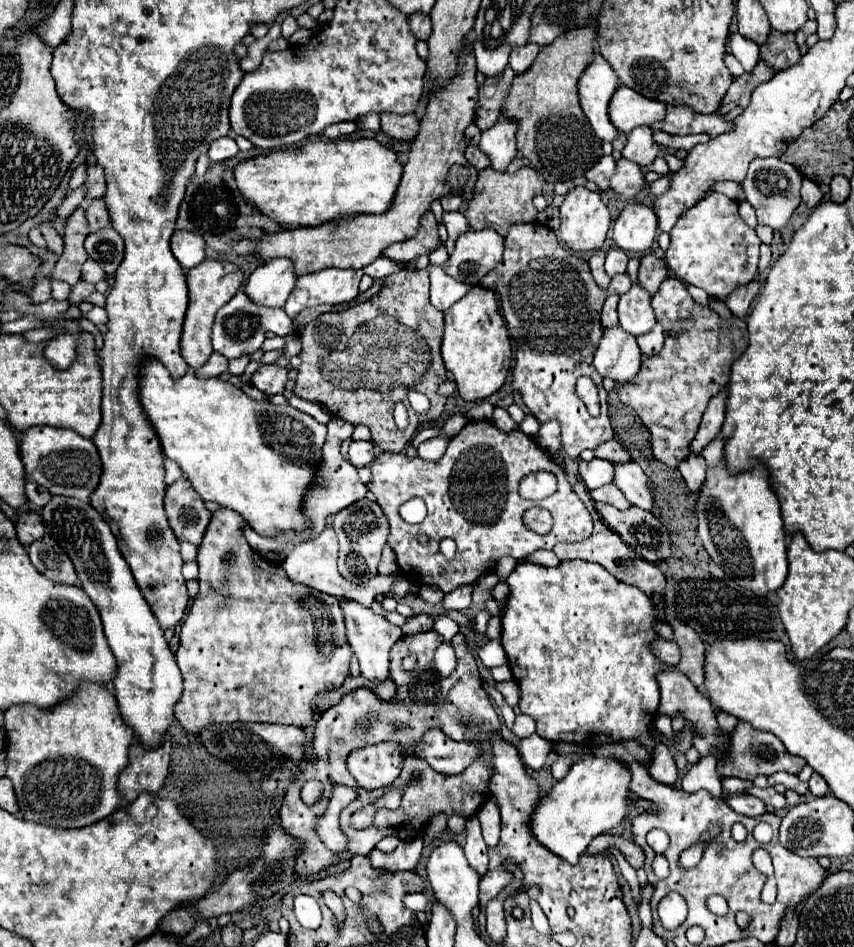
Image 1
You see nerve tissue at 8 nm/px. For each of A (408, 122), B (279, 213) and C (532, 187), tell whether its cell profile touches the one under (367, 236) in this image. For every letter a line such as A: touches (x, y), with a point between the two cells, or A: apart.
A: touches (419, 131)
B: touches (352, 215)
C: touches (476, 180)

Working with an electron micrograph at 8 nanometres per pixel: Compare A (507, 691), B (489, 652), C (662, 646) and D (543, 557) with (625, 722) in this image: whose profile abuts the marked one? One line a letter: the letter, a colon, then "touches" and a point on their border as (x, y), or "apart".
A: touches (519, 689)
B: touches (504, 649)
C: touches (654, 653)
D: touches (543, 564)

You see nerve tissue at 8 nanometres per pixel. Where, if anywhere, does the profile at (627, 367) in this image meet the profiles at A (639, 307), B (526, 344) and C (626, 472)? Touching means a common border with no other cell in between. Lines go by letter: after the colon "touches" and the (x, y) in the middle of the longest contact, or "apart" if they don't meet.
A: touches (626, 331)
B: touches (594, 353)
C: apart

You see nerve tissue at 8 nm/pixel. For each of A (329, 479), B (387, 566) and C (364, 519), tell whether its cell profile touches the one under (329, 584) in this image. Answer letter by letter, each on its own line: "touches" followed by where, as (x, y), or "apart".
A: touches (323, 528)
B: touches (388, 575)
C: touches (340, 571)

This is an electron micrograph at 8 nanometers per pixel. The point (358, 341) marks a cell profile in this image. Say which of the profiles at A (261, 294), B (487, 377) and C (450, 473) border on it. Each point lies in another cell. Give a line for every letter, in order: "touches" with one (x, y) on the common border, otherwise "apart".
A: apart
B: touches (440, 343)
C: touches (390, 451)

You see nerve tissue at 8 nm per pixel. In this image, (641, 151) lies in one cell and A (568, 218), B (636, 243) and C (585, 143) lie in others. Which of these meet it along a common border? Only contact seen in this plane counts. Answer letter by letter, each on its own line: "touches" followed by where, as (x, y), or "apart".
A: apart
B: apart
C: apart

